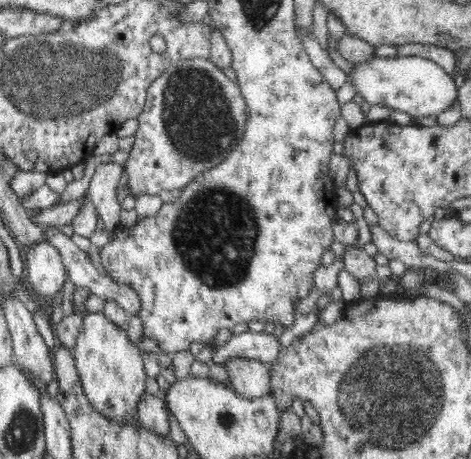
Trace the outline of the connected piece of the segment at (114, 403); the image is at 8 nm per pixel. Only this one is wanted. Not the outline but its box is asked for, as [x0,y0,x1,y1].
[72,311,147,423]

